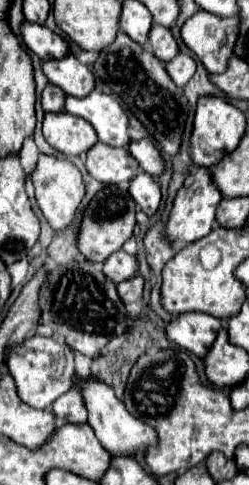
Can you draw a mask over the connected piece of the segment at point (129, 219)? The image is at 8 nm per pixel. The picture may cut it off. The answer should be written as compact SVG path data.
M107 186L91 200L89 208L83 212L83 224L79 234L79 250L87 260L105 262L113 252L133 236L135 228L135 202L131 194L121 186Z

